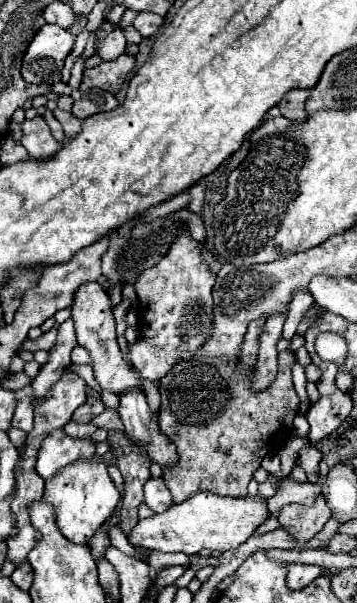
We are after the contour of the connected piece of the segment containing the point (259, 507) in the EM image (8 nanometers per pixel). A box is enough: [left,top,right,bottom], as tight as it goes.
[128,491,268,555]

